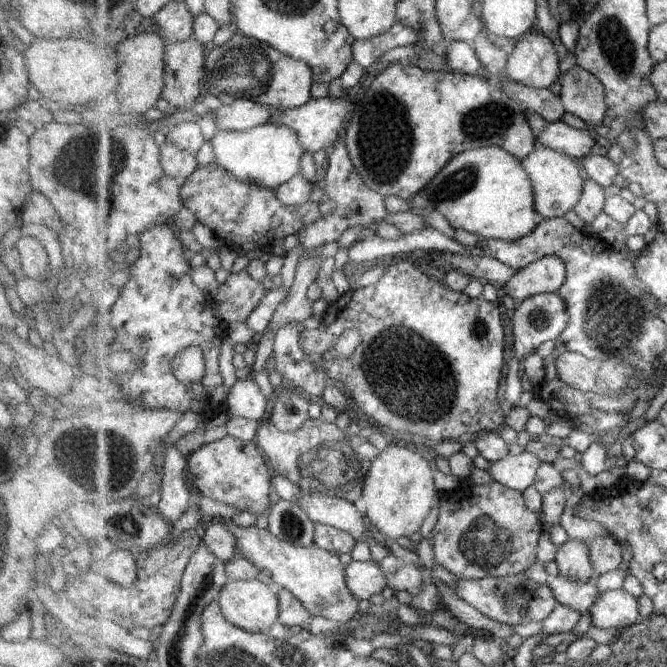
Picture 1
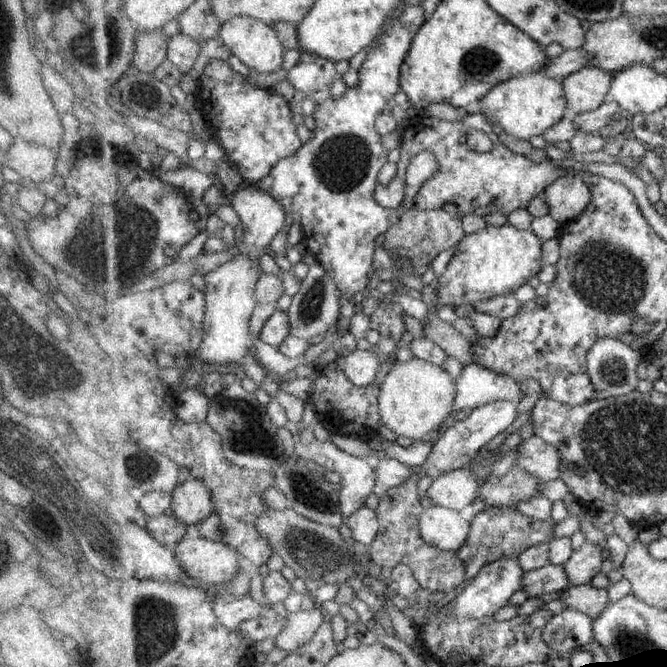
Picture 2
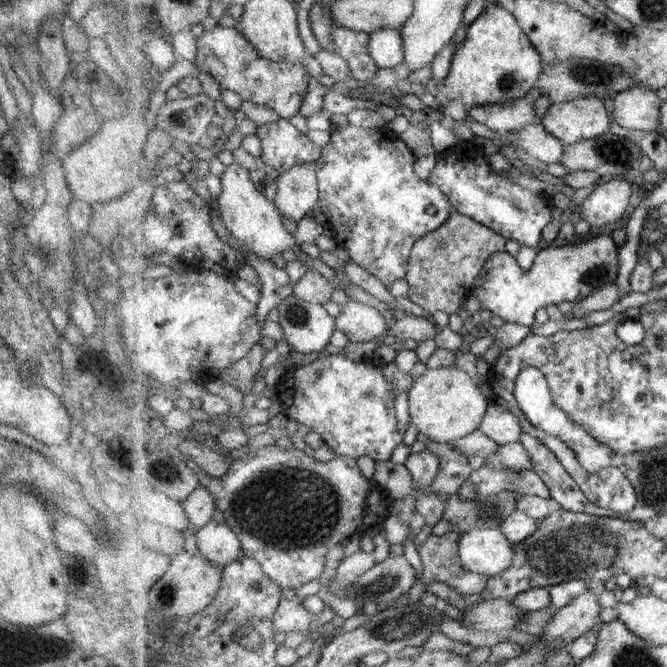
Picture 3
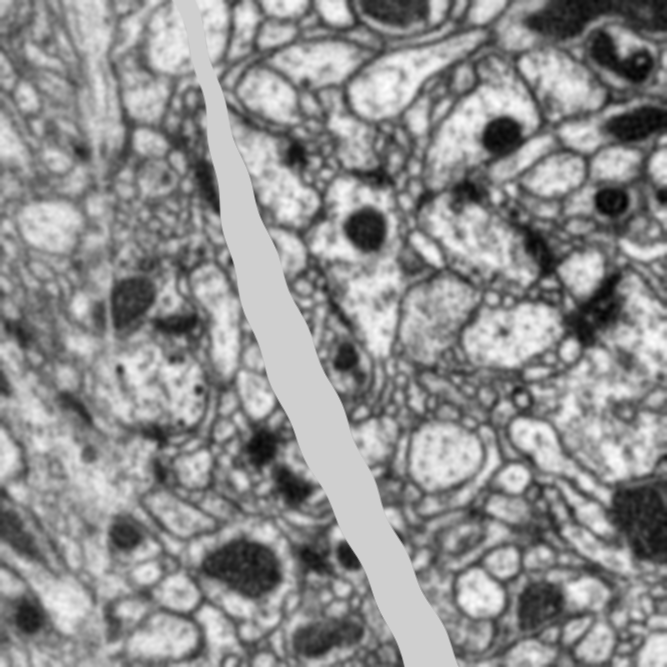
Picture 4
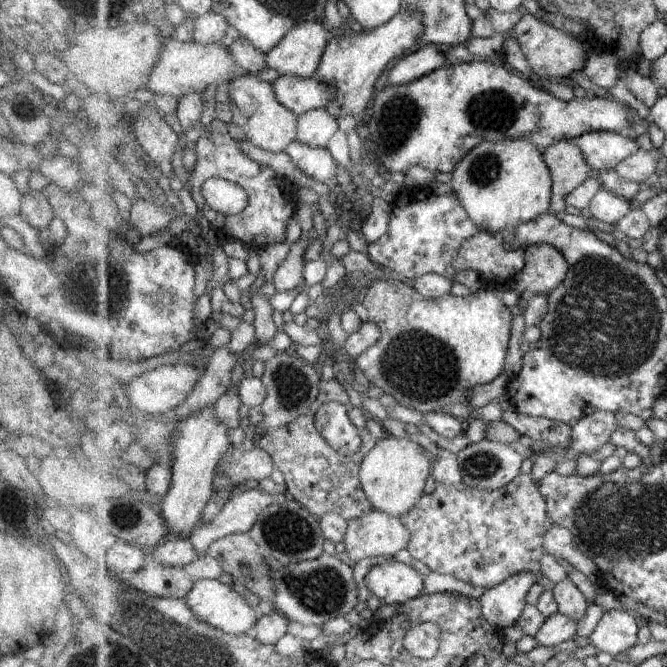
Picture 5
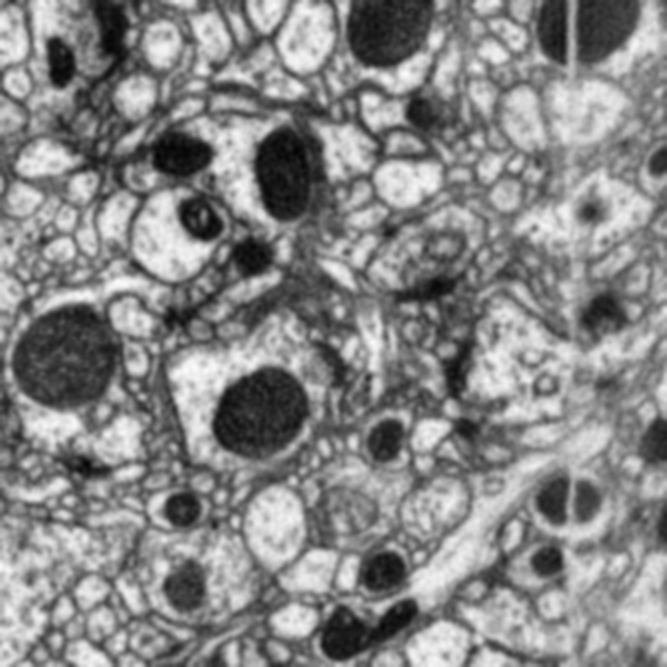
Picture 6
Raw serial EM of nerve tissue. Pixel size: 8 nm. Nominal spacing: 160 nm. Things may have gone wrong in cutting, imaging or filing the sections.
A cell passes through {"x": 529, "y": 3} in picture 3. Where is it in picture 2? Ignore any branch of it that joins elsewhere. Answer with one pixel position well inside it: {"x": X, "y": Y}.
{"x": 531, "y": 6}

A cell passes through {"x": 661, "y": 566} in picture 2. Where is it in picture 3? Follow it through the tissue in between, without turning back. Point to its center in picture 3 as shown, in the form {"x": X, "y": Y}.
{"x": 661, "y": 622}

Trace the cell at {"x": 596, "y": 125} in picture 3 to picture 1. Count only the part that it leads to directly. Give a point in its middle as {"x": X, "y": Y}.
{"x": 485, "y": 191}

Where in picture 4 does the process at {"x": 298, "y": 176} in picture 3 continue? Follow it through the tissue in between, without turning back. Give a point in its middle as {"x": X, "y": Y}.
{"x": 287, "y": 249}

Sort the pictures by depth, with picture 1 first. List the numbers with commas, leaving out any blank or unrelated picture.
1, 6, 5, 2, 4, 3

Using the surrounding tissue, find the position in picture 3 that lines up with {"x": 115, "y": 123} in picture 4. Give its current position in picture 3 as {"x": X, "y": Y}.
{"x": 151, "y": 62}

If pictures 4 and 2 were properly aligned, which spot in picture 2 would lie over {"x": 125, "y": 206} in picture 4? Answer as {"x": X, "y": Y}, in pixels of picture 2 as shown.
{"x": 130, "y": 135}

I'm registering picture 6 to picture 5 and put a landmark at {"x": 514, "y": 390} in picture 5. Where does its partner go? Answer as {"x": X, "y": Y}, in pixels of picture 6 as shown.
{"x": 159, "y": 433}

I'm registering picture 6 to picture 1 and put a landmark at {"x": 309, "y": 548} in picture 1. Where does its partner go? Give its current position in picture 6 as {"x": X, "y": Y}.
{"x": 364, "y": 591}

